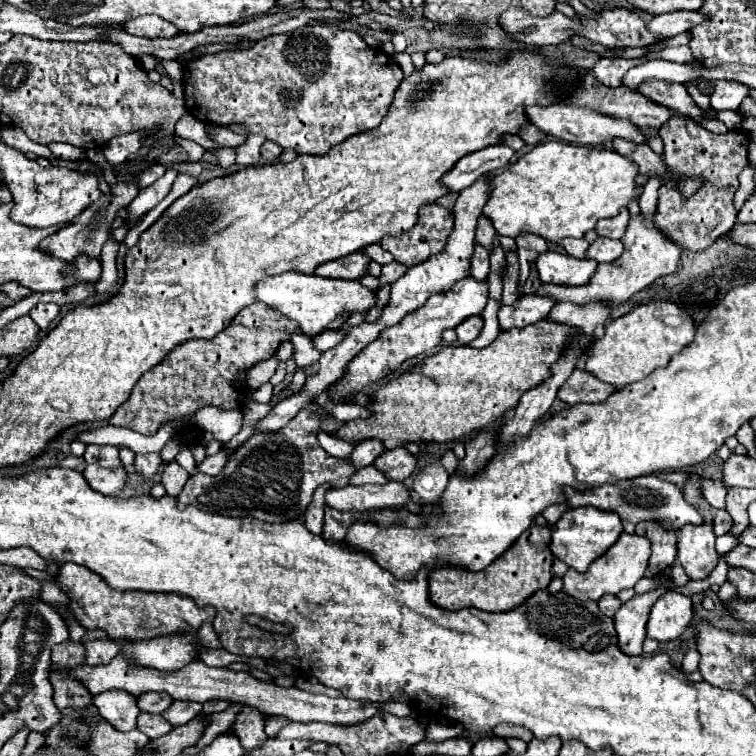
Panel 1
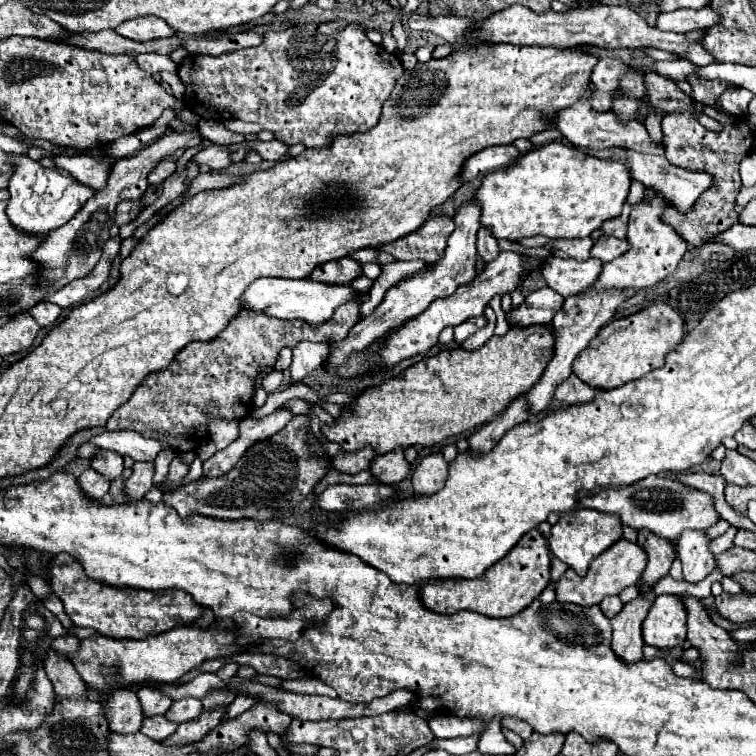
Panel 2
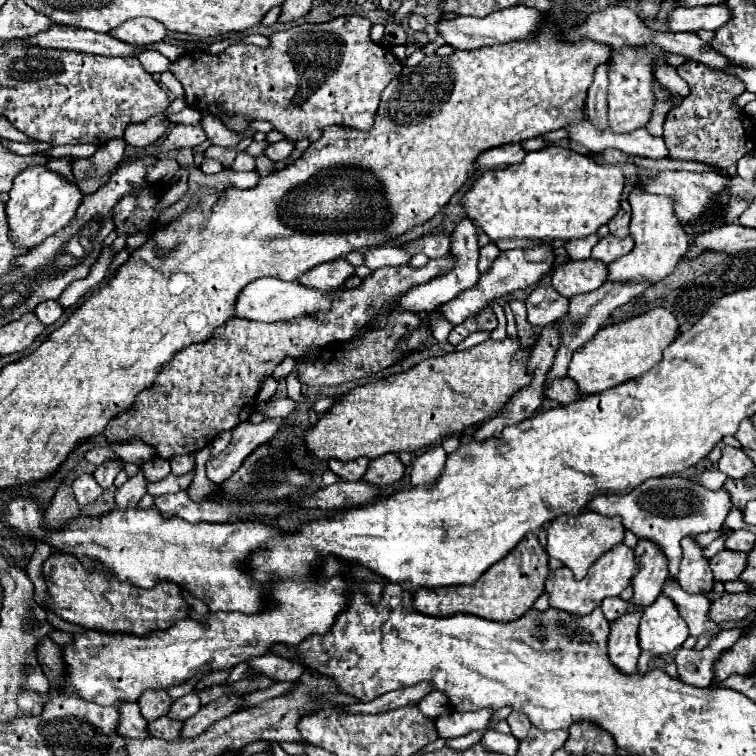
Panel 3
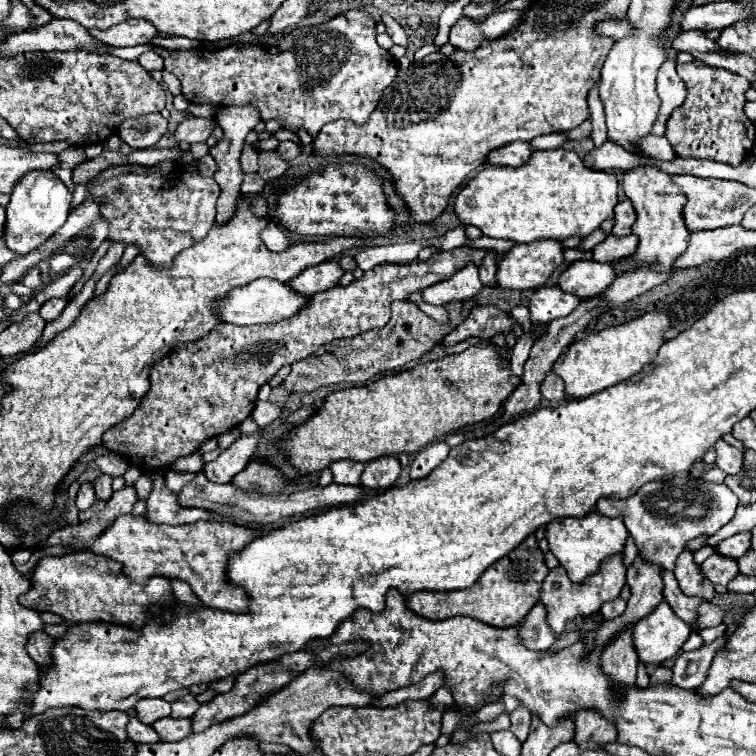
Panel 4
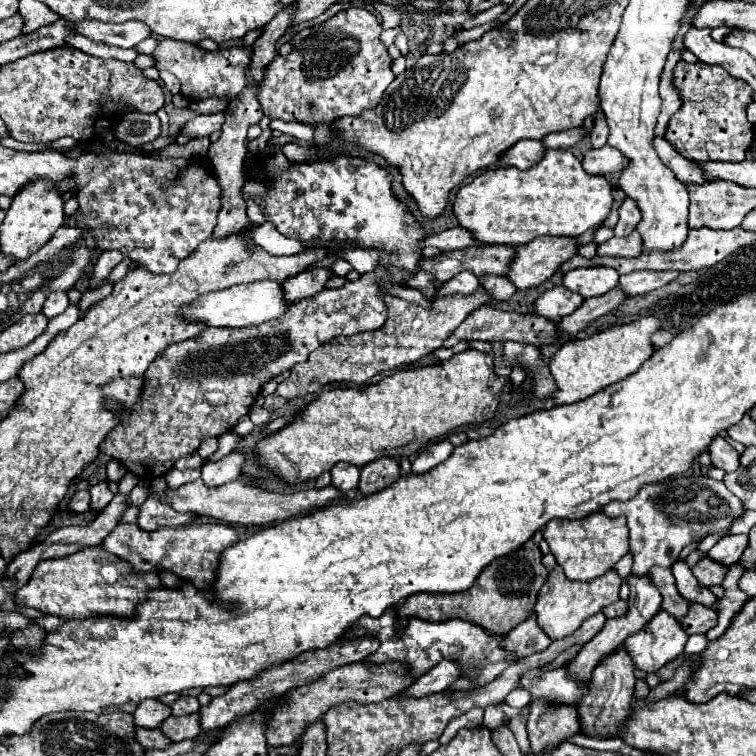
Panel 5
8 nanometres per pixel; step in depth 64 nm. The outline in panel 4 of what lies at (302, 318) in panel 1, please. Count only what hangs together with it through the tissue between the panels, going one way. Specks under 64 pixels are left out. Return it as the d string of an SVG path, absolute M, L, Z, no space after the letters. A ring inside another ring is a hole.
M254 280L246 286L238 286L234 290L230 290L226 294L226 298L218 300L214 304L214 314L228 324L236 324L236 326L250 326L250 324L272 324L272 322L280 322L286 320L290 316L294 316L304 304L306 304L306 296L296 294L294 290L290 290L288 284L282 284L278 280Z

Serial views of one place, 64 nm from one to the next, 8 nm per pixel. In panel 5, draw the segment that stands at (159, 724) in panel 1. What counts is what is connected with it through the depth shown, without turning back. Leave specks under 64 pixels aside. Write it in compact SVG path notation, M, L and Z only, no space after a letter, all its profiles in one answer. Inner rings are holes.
M190 714L190 716L170 716L162 722L160 726L162 732L166 732L166 736L172 742L182 742L182 740L194 740L200 736L202 728L198 724L198 714Z

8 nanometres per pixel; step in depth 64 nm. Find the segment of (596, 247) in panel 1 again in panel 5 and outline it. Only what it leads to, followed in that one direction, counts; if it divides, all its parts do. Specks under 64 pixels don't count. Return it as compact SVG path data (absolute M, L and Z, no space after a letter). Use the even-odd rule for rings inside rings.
M634 230L630 236L624 238L612 238L598 246L598 256L640 256L642 254L642 238Z

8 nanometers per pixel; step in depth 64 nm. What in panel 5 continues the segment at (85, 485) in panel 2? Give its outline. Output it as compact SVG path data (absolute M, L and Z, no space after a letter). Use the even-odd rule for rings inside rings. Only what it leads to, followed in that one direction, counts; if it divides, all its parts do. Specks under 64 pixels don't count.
M80 490L80 492L74 492L72 494L72 498L70 498L70 502L68 502L68 512L72 512L72 514L84 514L84 512L88 512L90 508L88 508L88 502L90 502L90 494L88 494L88 490Z

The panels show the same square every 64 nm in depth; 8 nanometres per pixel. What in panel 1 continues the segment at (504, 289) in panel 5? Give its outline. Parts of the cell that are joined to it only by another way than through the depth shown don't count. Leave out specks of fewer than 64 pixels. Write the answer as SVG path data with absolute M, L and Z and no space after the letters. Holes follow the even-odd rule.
M480 216L478 228L476 228L476 242L478 242L480 246L484 246L488 252L492 252L492 248L494 248L494 234L496 234L496 232L494 232L490 220L484 218L484 216Z

